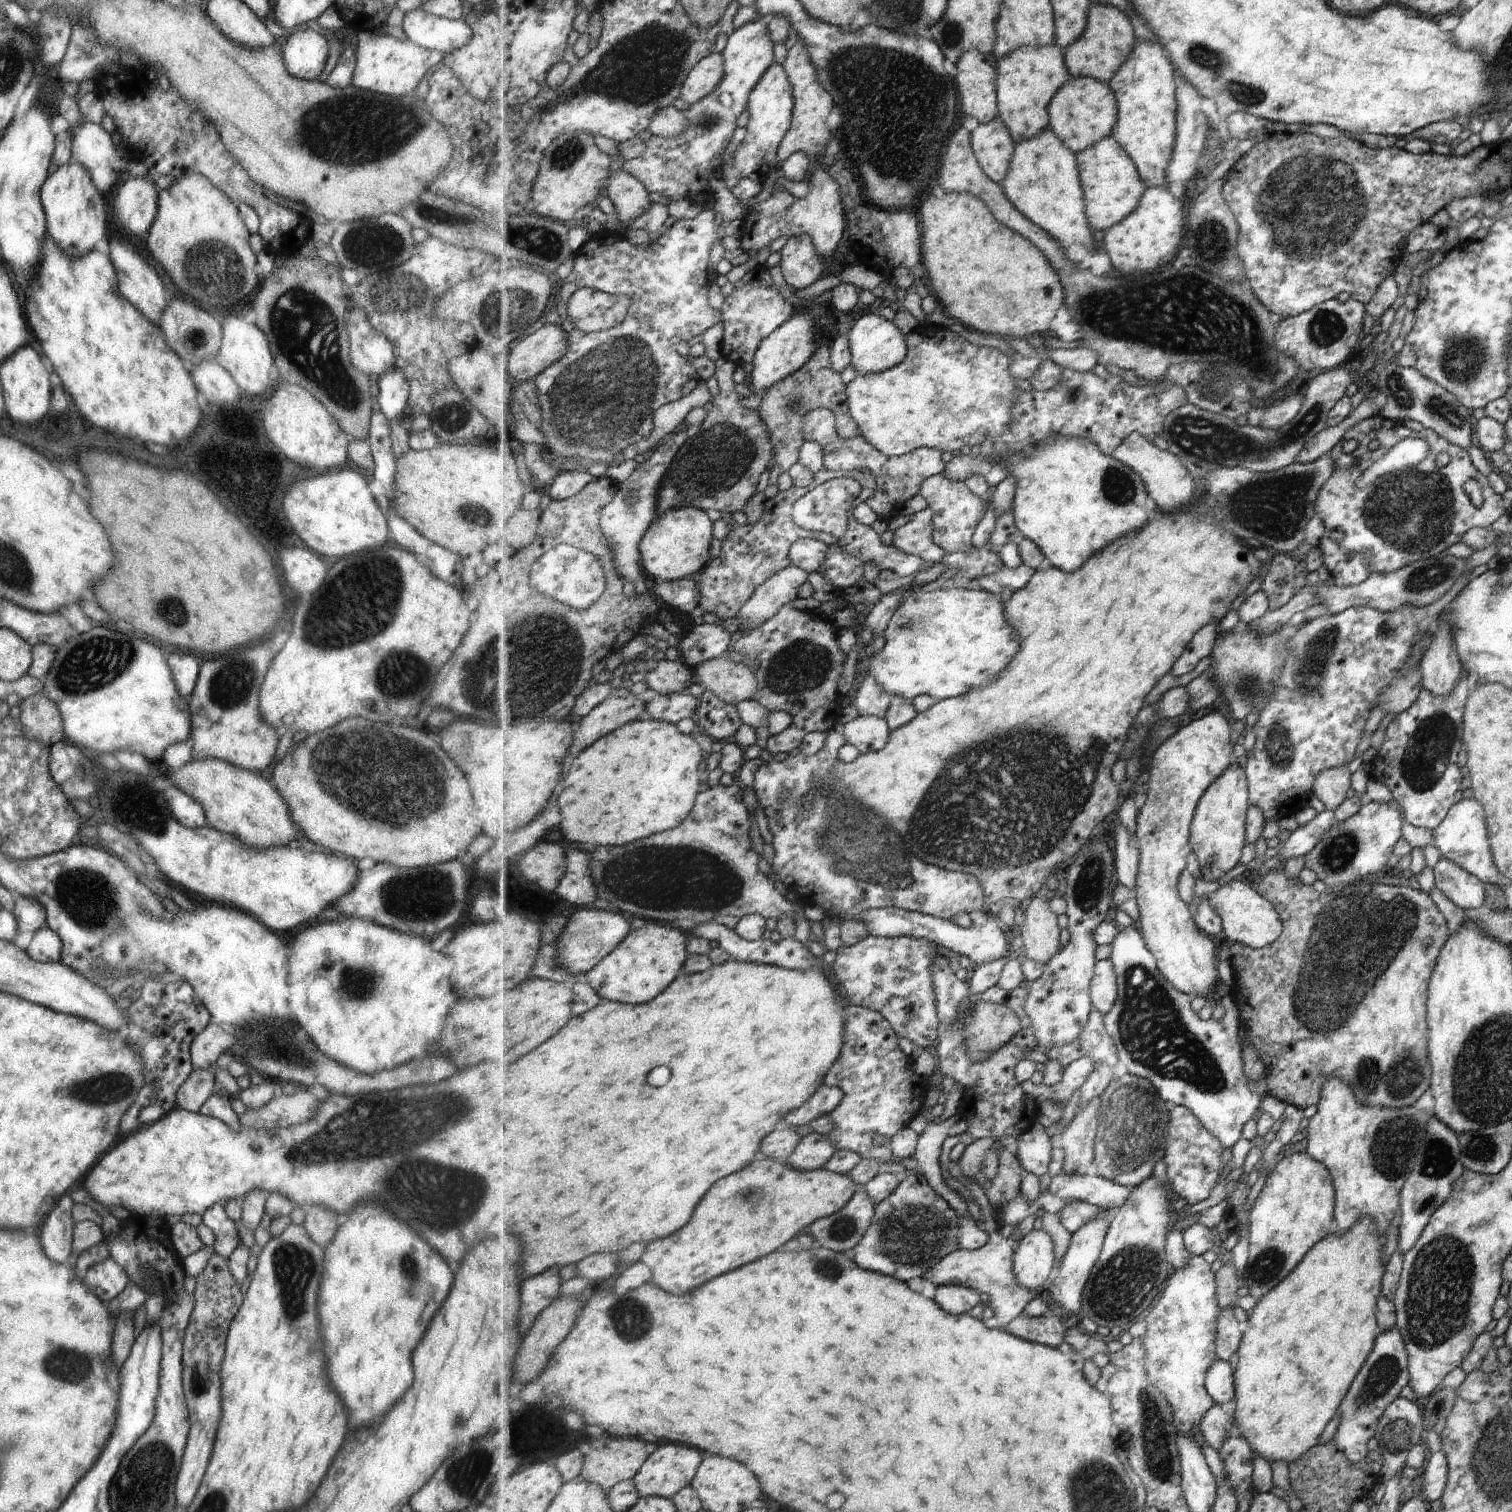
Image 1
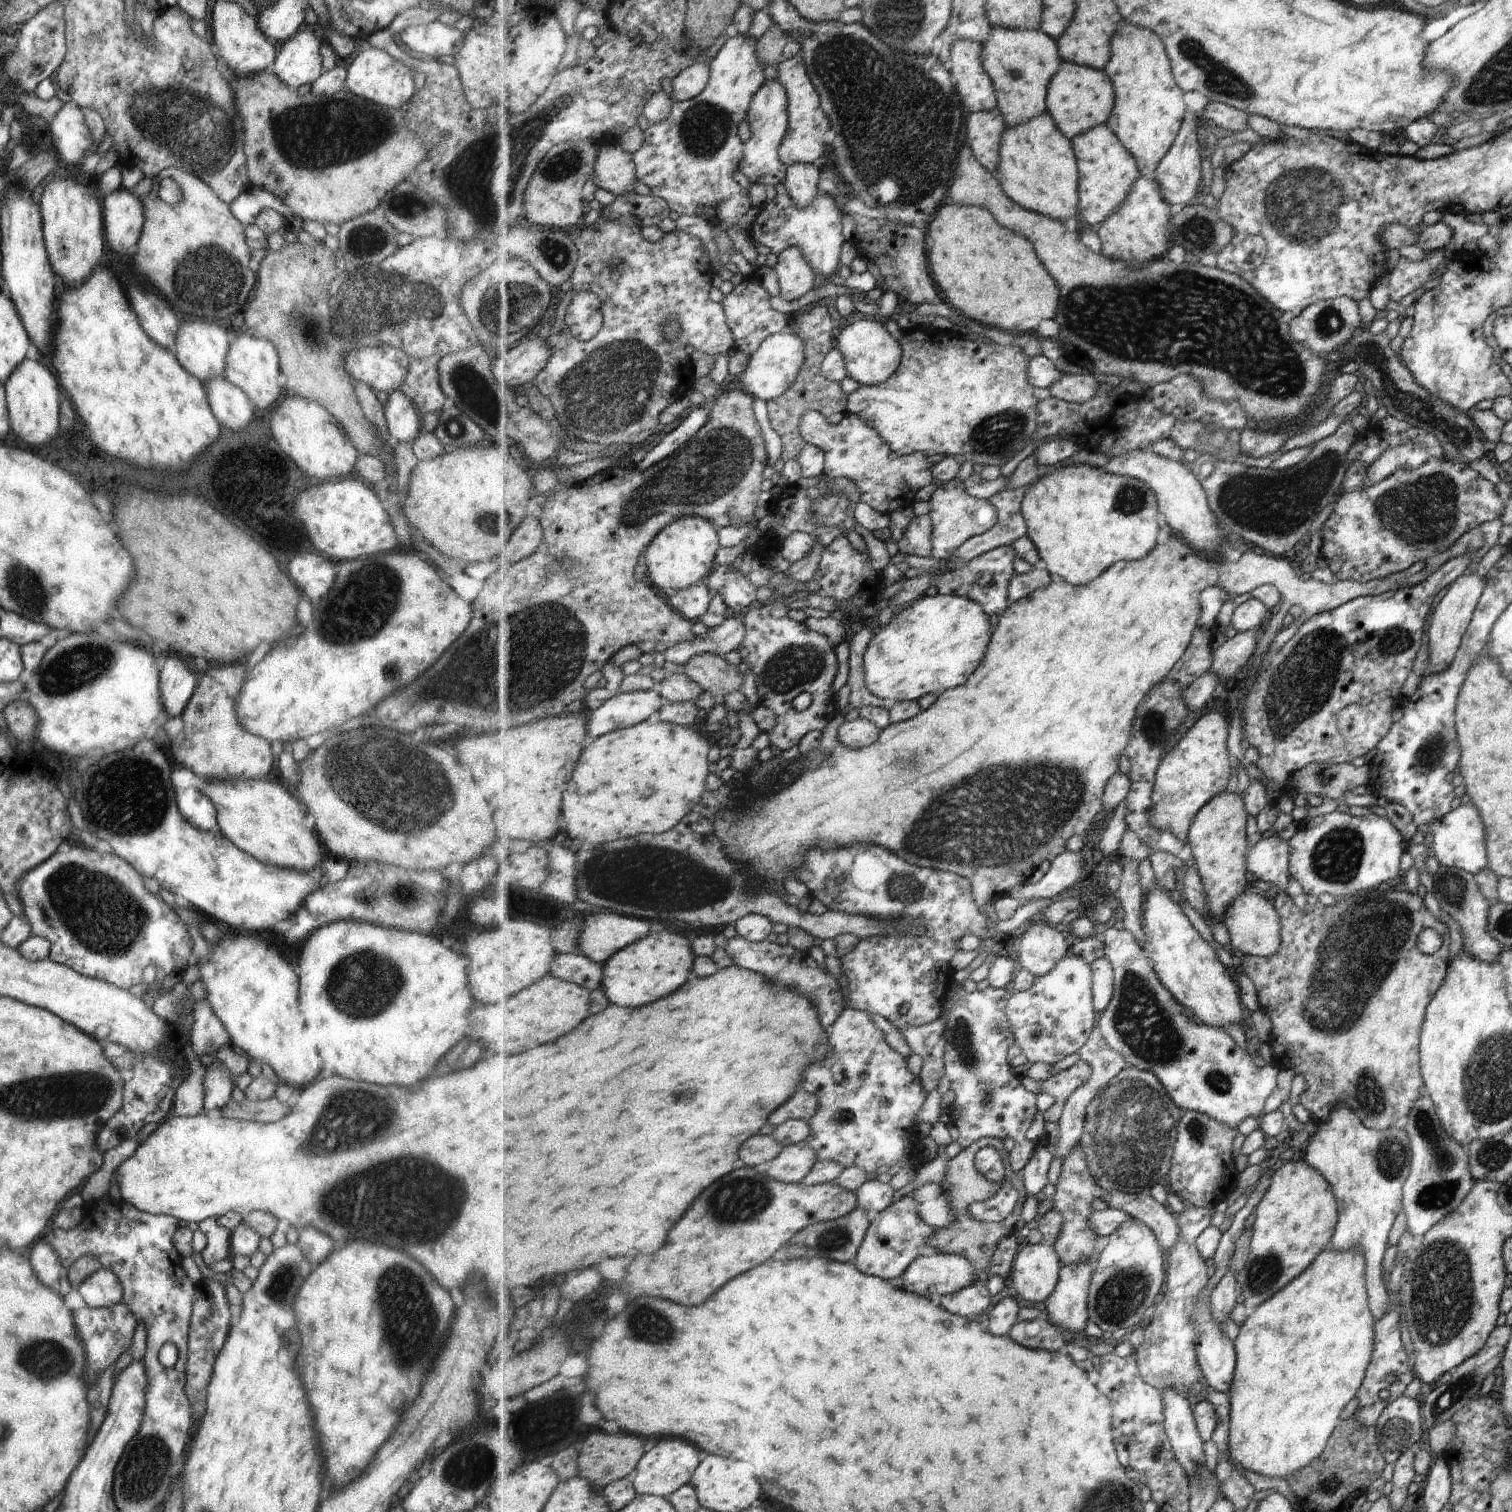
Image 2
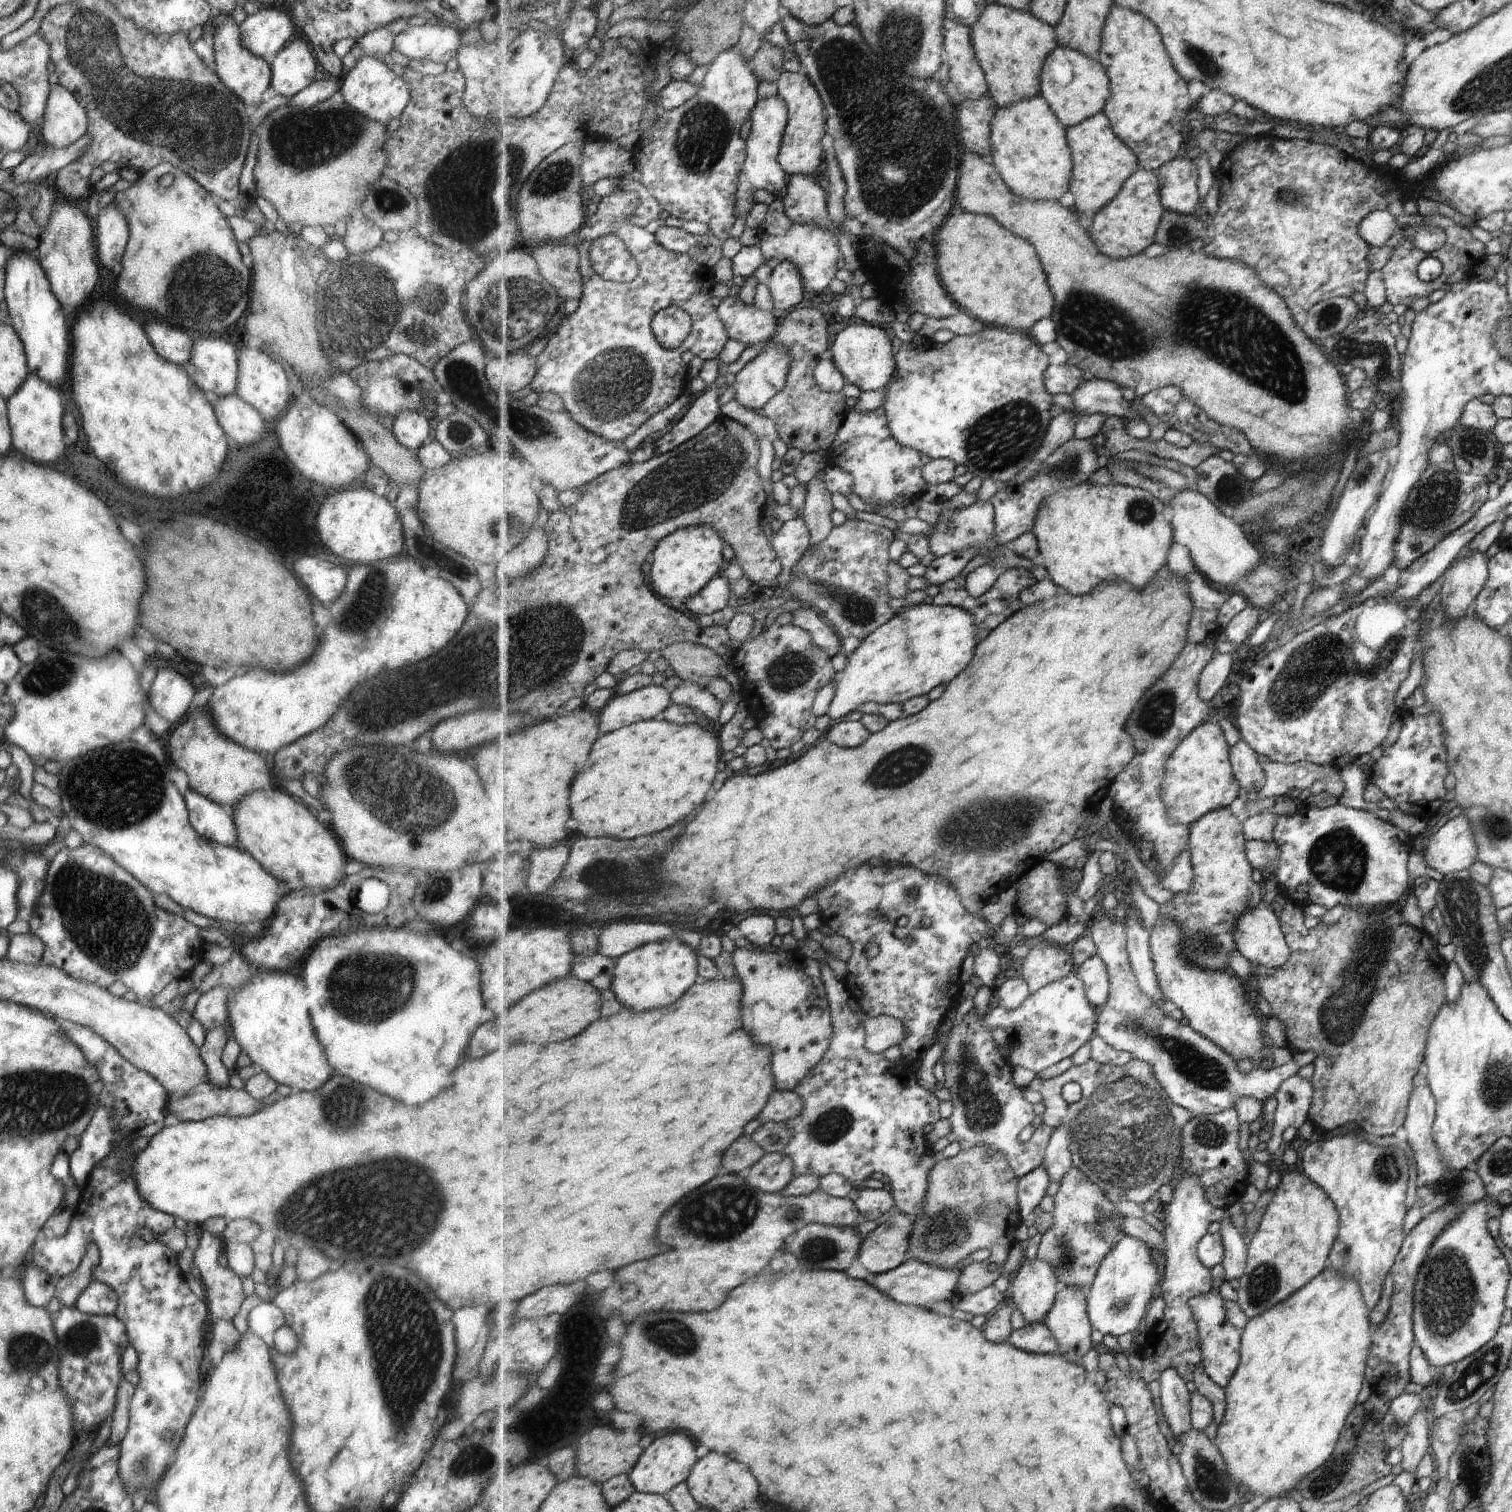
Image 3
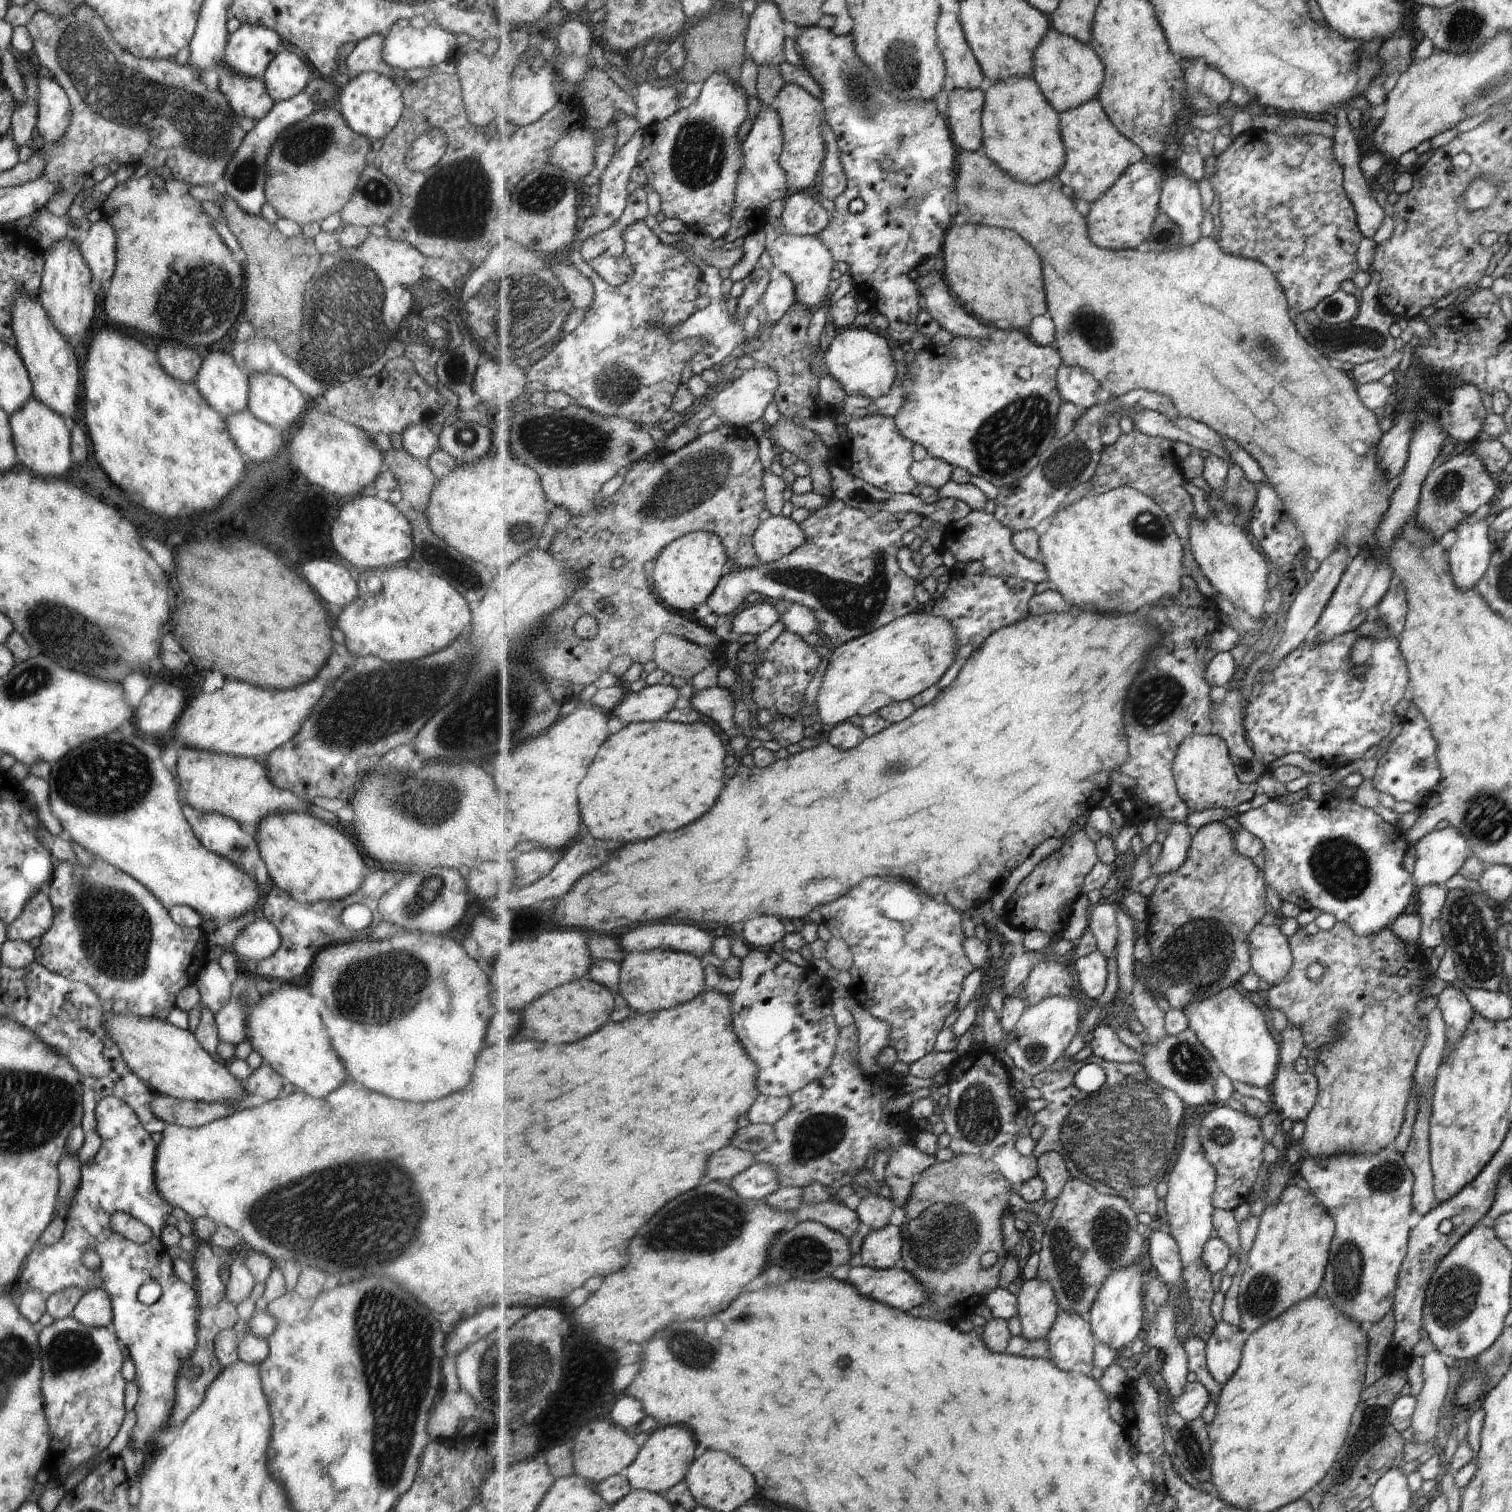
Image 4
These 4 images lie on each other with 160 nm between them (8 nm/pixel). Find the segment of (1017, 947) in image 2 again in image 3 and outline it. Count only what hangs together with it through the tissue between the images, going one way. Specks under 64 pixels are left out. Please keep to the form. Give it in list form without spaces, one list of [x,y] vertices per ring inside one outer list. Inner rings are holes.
[[[1046,939],[1030,949],[1022,960],[1021,973],[1035,993],[1078,969],[1070,948]]]

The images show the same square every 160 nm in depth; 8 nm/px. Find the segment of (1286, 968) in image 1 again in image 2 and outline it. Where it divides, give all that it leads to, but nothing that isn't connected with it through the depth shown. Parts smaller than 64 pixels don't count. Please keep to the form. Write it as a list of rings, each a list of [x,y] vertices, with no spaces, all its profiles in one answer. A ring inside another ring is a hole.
[[[1376,890],[1368,894],[1354,894],[1336,900],[1334,905],[1325,906],[1318,902],[1315,905],[1307,904],[1305,909],[1294,905],[1290,894],[1281,891],[1273,899],[1277,909],[1281,912],[1283,924],[1283,941],[1281,951],[1270,958],[1244,955],[1242,966],[1243,972],[1253,980],[1257,988],[1260,1008],[1264,1010],[1271,1020],[1272,1028],[1268,1042],[1274,1048],[1276,1060],[1292,1065],[1295,1074],[1302,1074],[1306,1080],[1306,1089],[1300,1094],[1299,1104],[1306,1107],[1316,1124],[1326,1123],[1330,1118],[1331,1111],[1338,1105],[1346,1105],[1353,1109],[1354,1114],[1368,1128],[1383,1131],[1387,1128],[1396,1126],[1402,1116],[1406,1116],[1416,1101],[1423,1096],[1425,1084],[1420,1072],[1419,1042],[1421,1039],[1421,1028],[1424,1022],[1424,1015],[1428,1003],[1432,1000],[1439,984],[1446,974],[1448,963],[1451,959],[1449,955],[1449,927],[1439,921],[1426,909],[1423,898],[1417,893],[1398,892],[1397,890]],[[1433,928],[1440,932],[1444,938],[1444,944],[1432,949],[1426,949],[1416,944],[1416,937],[1421,930]]]

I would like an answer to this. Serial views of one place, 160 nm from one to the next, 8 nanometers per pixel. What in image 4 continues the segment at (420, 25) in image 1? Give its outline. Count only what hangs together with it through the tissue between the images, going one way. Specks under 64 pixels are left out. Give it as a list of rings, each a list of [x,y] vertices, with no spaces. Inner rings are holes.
[[[409,25],[397,32],[389,31],[384,44],[382,44],[382,60],[390,68],[399,68],[404,71],[416,68],[436,68],[442,62],[449,61],[448,56],[459,46],[452,27],[426,26],[426,28],[414,28]]]

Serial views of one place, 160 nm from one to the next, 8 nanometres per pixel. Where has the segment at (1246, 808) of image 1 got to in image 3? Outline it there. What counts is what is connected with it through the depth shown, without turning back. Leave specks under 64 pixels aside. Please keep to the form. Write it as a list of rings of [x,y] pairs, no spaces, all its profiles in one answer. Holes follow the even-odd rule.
[[[1230,807],[1218,808],[1209,812],[1196,823],[1191,824],[1191,848],[1196,873],[1196,884],[1192,892],[1174,894],[1172,902],[1164,904],[1163,918],[1178,921],[1185,930],[1185,953],[1191,961],[1199,964],[1201,969],[1216,969],[1228,971],[1228,954],[1238,950],[1236,932],[1237,920],[1249,910],[1250,907],[1260,907],[1263,904],[1265,891],[1263,883],[1254,880],[1254,867],[1247,852],[1248,838],[1245,835],[1243,822],[1238,820],[1236,813]]]

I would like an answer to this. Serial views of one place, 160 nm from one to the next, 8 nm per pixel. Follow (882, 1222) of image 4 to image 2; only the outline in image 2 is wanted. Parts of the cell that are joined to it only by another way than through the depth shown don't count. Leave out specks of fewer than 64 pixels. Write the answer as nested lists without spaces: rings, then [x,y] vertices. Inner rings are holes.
[[[875,1177],[859,1188],[856,1193],[860,1200],[859,1206],[872,1216],[890,1208],[896,1198],[896,1192],[890,1183],[880,1182]]]

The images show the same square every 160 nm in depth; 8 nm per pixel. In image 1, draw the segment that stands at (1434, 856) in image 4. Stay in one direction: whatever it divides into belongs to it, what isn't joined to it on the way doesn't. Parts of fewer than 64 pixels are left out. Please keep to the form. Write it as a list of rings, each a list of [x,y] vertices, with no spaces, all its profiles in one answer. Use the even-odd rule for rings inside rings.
[[[1463,798],[1455,802],[1444,820],[1432,832],[1434,833],[1433,845],[1438,848],[1442,857],[1455,862],[1483,883],[1498,885],[1501,874],[1493,861],[1488,829],[1484,822],[1484,808],[1476,802],[1476,799]]]

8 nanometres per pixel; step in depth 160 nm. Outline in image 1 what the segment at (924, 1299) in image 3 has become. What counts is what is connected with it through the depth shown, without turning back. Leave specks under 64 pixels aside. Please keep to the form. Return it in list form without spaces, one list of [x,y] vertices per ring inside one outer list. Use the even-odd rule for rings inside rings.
[[[951,1162],[949,1172],[951,1176],[961,1182],[977,1199],[980,1213],[984,1221],[984,1230],[990,1234],[990,1242],[981,1249],[968,1250],[960,1249],[959,1251],[949,1254],[942,1262],[939,1262],[929,1274],[924,1277],[934,1282],[936,1286],[940,1285],[960,1285],[978,1289],[982,1294],[989,1295],[988,1304],[993,1309],[994,1316],[1000,1322],[1001,1328],[1006,1328],[1013,1320],[1024,1314],[1026,1307],[1030,1302],[1038,1298],[1042,1292],[1028,1288],[1018,1280],[1015,1272],[1015,1255],[1017,1244],[1012,1237],[1002,1236],[998,1230],[998,1223],[994,1218],[994,1207],[987,1196],[986,1191],[981,1188],[974,1179],[963,1175],[960,1162]]]

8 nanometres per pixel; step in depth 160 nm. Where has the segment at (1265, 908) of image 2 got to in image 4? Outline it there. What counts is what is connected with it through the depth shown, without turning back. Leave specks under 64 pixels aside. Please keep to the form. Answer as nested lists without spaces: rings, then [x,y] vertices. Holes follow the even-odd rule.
[[[1279,922],[1254,928],[1250,937],[1253,949],[1254,971],[1271,987],[1290,976],[1293,969],[1293,954],[1290,954],[1290,937],[1282,934]]]

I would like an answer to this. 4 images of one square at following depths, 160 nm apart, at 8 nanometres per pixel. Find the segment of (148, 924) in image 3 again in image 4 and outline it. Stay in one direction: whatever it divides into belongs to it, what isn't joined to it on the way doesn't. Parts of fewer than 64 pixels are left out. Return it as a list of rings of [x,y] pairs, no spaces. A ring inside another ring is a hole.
[[[94,858],[93,866],[83,866],[79,862],[70,864],[70,862],[59,862],[54,868],[54,878],[49,884],[48,894],[50,903],[54,908],[54,919],[50,928],[40,936],[40,946],[35,949],[35,962],[44,966],[49,972],[54,972],[59,976],[64,976],[70,981],[86,982],[102,1001],[104,1000],[126,1000],[128,1002],[127,1010],[134,1016],[154,1017],[160,1010],[175,1007],[178,993],[186,986],[192,985],[196,981],[198,970],[208,961],[208,955],[212,948],[207,940],[207,932],[202,928],[190,928],[176,924],[170,918],[168,908],[164,907],[142,884],[138,883],[132,876],[117,870],[112,864],[106,864],[104,860]]]

